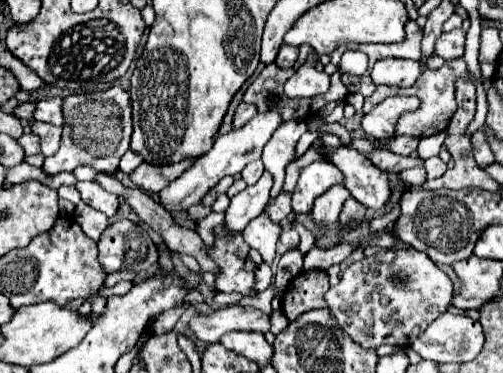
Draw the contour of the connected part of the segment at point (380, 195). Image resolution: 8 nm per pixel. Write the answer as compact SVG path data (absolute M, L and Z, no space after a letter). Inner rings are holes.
M340 146L336 150L322 148L322 154L344 172L346 188L360 204L372 210L386 208L392 196L388 172L380 170L364 154L348 146Z

